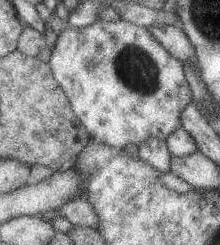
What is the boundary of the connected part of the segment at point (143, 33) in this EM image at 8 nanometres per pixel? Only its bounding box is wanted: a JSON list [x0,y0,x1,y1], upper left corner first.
[49,19,193,149]

